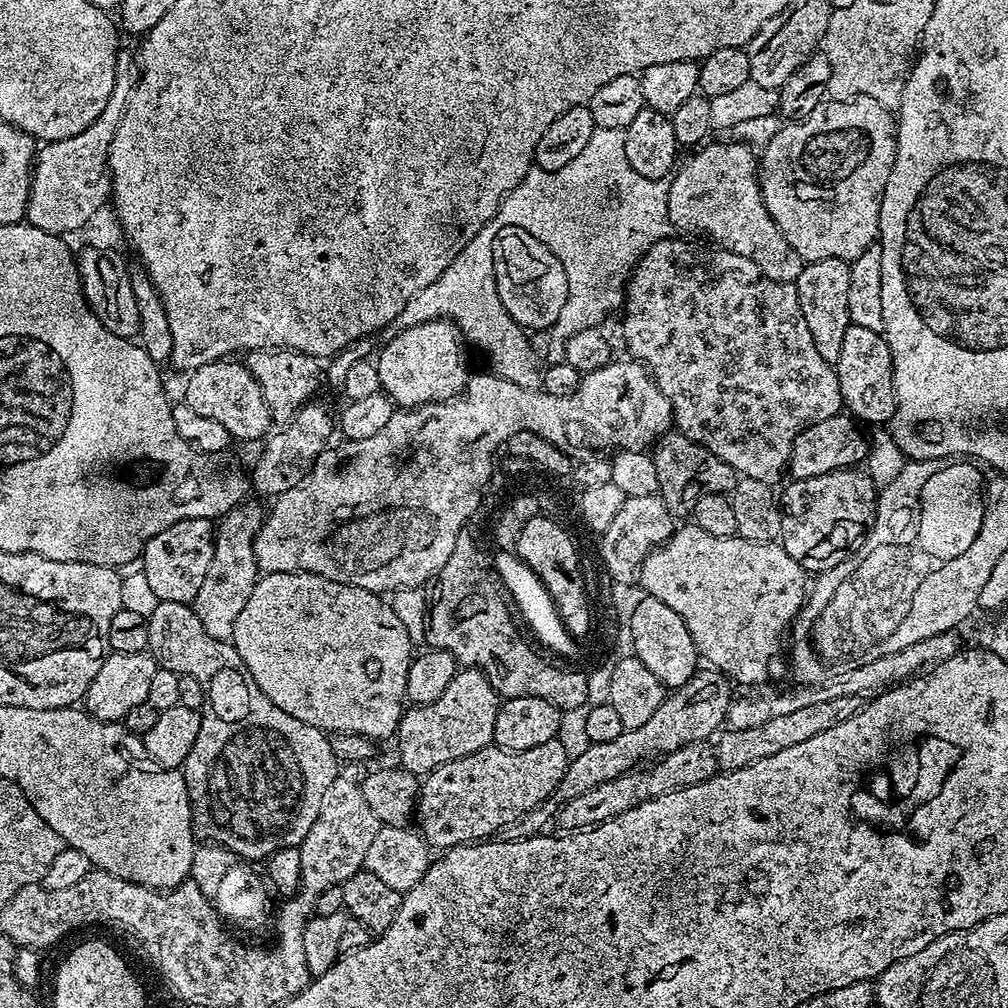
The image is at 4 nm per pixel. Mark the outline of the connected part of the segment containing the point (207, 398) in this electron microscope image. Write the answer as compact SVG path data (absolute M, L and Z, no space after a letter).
M221 358L206 366L191 369L185 375L188 377L184 380L182 404L189 412L208 418L210 422L218 422L218 426L222 426L233 441L259 441L265 435L264 423L269 423L270 420L264 407L264 395L247 367L243 363L235 364L236 362L232 358Z

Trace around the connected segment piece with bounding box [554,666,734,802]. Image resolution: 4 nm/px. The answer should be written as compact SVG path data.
M711 666L705 669L705 672L704 669L697 670L681 688L671 689L658 710L654 710L654 714L643 726L625 730L618 738L614 738L614 742L590 744L578 757L569 759L568 769L562 774L562 782L558 782L556 787L555 799L563 802L578 798L578 794L594 790L594 786L602 786L602 782L629 775L639 760L661 758L687 744L704 742L715 737L728 719L728 707L734 699L733 685L723 672L718 672Z

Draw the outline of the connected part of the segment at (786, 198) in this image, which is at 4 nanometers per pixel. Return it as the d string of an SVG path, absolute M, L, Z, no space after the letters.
M855 96L852 100L829 100L825 99L814 111L805 118L788 122L783 125L768 140L764 148L764 156L758 160L758 175L760 177L760 193L764 199L764 205L768 213L774 218L778 230L786 238L786 242L792 249L805 260L825 260L826 258L838 258L849 262L856 260L860 254L871 244L877 243L880 235L880 207L882 206L882 194L886 190L886 182L890 178L890 170L896 161L896 120L893 113L883 108L874 98Z

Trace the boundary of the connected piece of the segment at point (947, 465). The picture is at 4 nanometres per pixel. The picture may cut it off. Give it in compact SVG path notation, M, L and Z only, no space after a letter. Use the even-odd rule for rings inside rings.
M926 460L926 478L916 488L916 516L908 520L903 530L892 533L869 545L871 552L884 546L908 546L914 550L928 550L930 556L942 562L955 562L980 539L984 528L982 518L990 510L990 498L986 491L985 477L980 477L981 469L972 462L937 462Z

